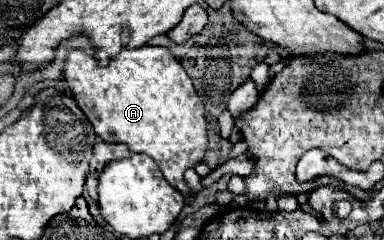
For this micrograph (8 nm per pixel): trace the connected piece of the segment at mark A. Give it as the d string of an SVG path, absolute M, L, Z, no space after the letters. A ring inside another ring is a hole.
M141 46L135 50L127 50L111 58L111 62L105 68L97 64L95 56L89 56L81 50L71 50L65 62L65 82L71 88L77 100L77 106L85 112L87 120L95 128L95 134L103 142L121 142L121 144L127 144L131 152L149 154L159 166L159 170L163 172L165 180L175 190L181 190L183 196L189 196L189 198L195 196L189 190L183 174L187 168L193 168L195 164L199 164L205 158L205 152L209 150L205 108L193 88L191 78L187 76L181 62L171 54L169 48Z

